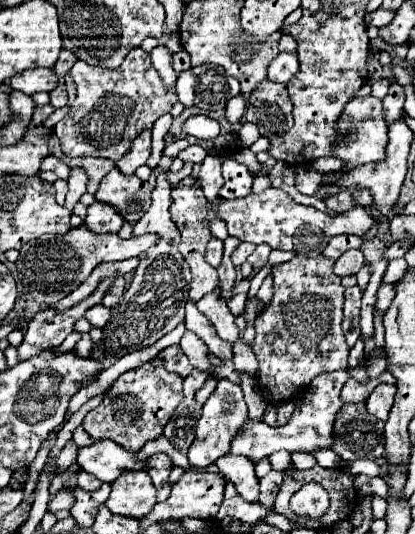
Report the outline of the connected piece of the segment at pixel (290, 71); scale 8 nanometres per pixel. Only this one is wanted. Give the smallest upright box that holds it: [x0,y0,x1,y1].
[268,52,300,84]

